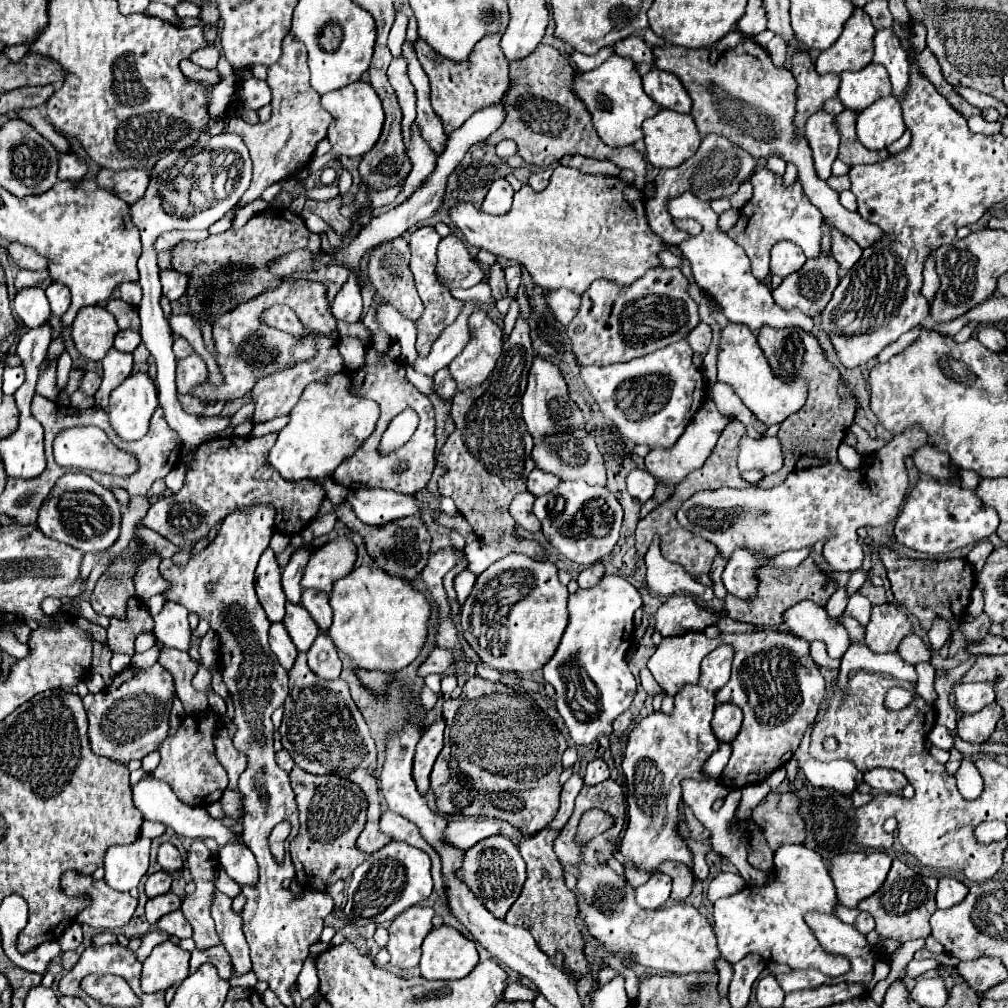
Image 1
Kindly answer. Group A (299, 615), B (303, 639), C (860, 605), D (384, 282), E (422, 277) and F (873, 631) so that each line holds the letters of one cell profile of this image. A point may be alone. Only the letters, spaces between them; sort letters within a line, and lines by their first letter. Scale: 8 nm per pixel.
A B
C
D
E
F

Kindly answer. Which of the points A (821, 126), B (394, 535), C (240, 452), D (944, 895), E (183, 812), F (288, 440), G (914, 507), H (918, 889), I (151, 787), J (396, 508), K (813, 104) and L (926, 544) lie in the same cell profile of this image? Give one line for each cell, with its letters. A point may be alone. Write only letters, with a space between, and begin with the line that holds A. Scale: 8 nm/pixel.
A
B
C
D
E I
F
G L
H
J
K

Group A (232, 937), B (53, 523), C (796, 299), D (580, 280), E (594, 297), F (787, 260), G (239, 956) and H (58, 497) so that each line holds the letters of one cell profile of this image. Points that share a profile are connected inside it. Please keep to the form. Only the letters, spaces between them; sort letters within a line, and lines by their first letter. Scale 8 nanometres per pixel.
A G
B H
C
D
E
F

